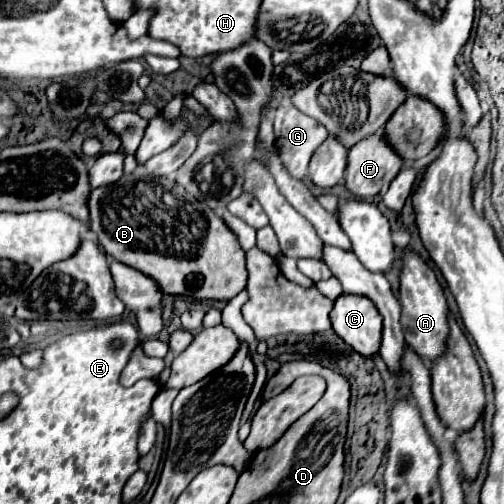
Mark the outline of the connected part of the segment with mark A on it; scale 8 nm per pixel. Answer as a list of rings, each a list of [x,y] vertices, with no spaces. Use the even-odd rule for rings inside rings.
[[[396,249],[396,257],[402,261],[400,271],[400,305],[402,305],[402,331],[406,343],[424,359],[434,361],[446,349],[446,335],[448,335],[448,303],[444,299],[442,287],[428,267],[428,263],[420,257],[418,251],[404,251]]]

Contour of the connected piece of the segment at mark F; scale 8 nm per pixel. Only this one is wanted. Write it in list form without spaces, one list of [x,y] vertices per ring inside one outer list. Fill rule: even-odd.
[[[378,131],[350,149],[346,187],[358,197],[378,195],[382,187],[398,175],[402,163],[402,157],[382,141],[382,131]]]

